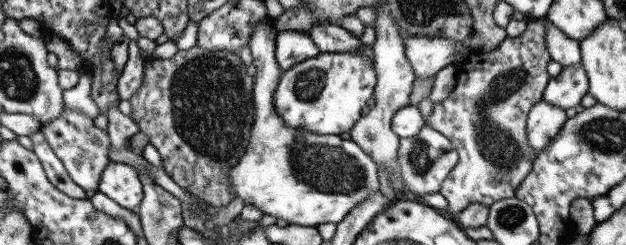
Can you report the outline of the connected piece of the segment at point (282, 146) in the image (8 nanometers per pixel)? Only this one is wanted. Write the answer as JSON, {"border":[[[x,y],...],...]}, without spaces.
{"border":[[[258,21],[248,39],[251,64],[256,68],[252,86],[254,122],[250,126],[248,146],[230,168],[228,181],[234,189],[234,197],[242,198],[243,205],[258,207],[259,216],[270,215],[298,226],[335,225],[348,210],[378,190],[376,166],[350,139],[342,139],[338,134],[316,135],[300,128],[294,130],[278,118],[272,108],[272,93],[283,71],[274,59],[276,33],[270,23]]]}

